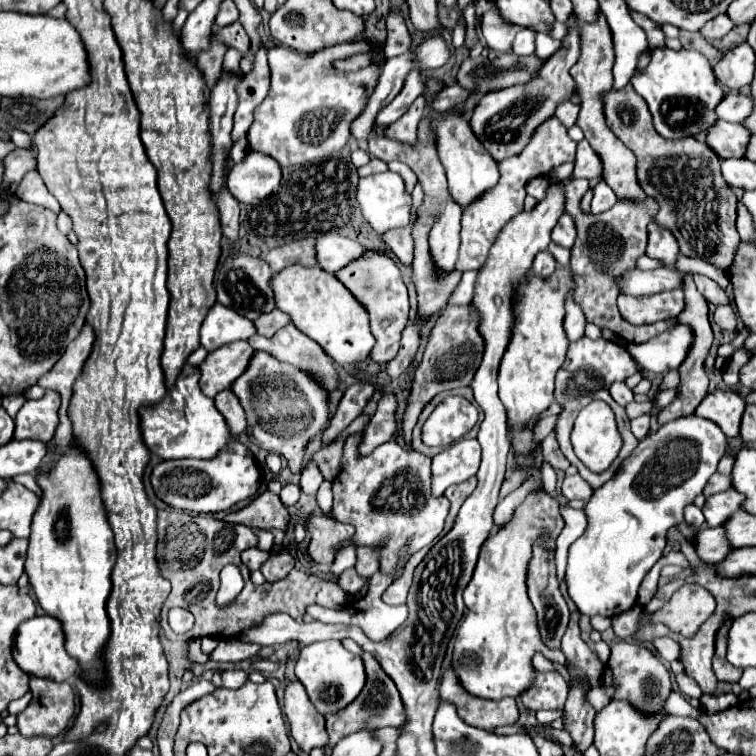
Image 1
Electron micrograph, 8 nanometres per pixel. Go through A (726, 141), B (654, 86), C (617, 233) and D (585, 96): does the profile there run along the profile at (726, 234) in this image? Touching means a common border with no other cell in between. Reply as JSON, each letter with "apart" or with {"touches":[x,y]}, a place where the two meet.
{"A":{"touches":[713,150]},"B":{"touches":[654,124]},"C":{"touches":[657,204]},"D":{"touches":[622,143]}}

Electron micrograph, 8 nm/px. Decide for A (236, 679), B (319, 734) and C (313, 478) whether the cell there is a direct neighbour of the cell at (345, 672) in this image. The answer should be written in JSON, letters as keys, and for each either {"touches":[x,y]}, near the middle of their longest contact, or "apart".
{"A":"apart","B":{"touches":[309,698]},"C":"apart"}

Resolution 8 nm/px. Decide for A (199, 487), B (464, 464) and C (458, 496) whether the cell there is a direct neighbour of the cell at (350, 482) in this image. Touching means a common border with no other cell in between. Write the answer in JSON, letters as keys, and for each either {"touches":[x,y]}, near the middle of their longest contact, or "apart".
{"A":"apart","B":{"touches":[430,469]},"C":{"touches":[446,517]}}

